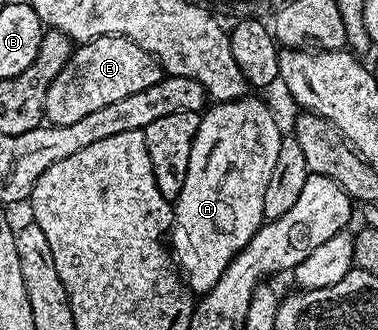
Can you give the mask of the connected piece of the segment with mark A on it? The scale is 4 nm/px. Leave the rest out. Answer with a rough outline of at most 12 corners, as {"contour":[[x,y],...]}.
{"contour":[[252,95],[201,113],[171,257],[215,287],[265,221],[283,130]]}

